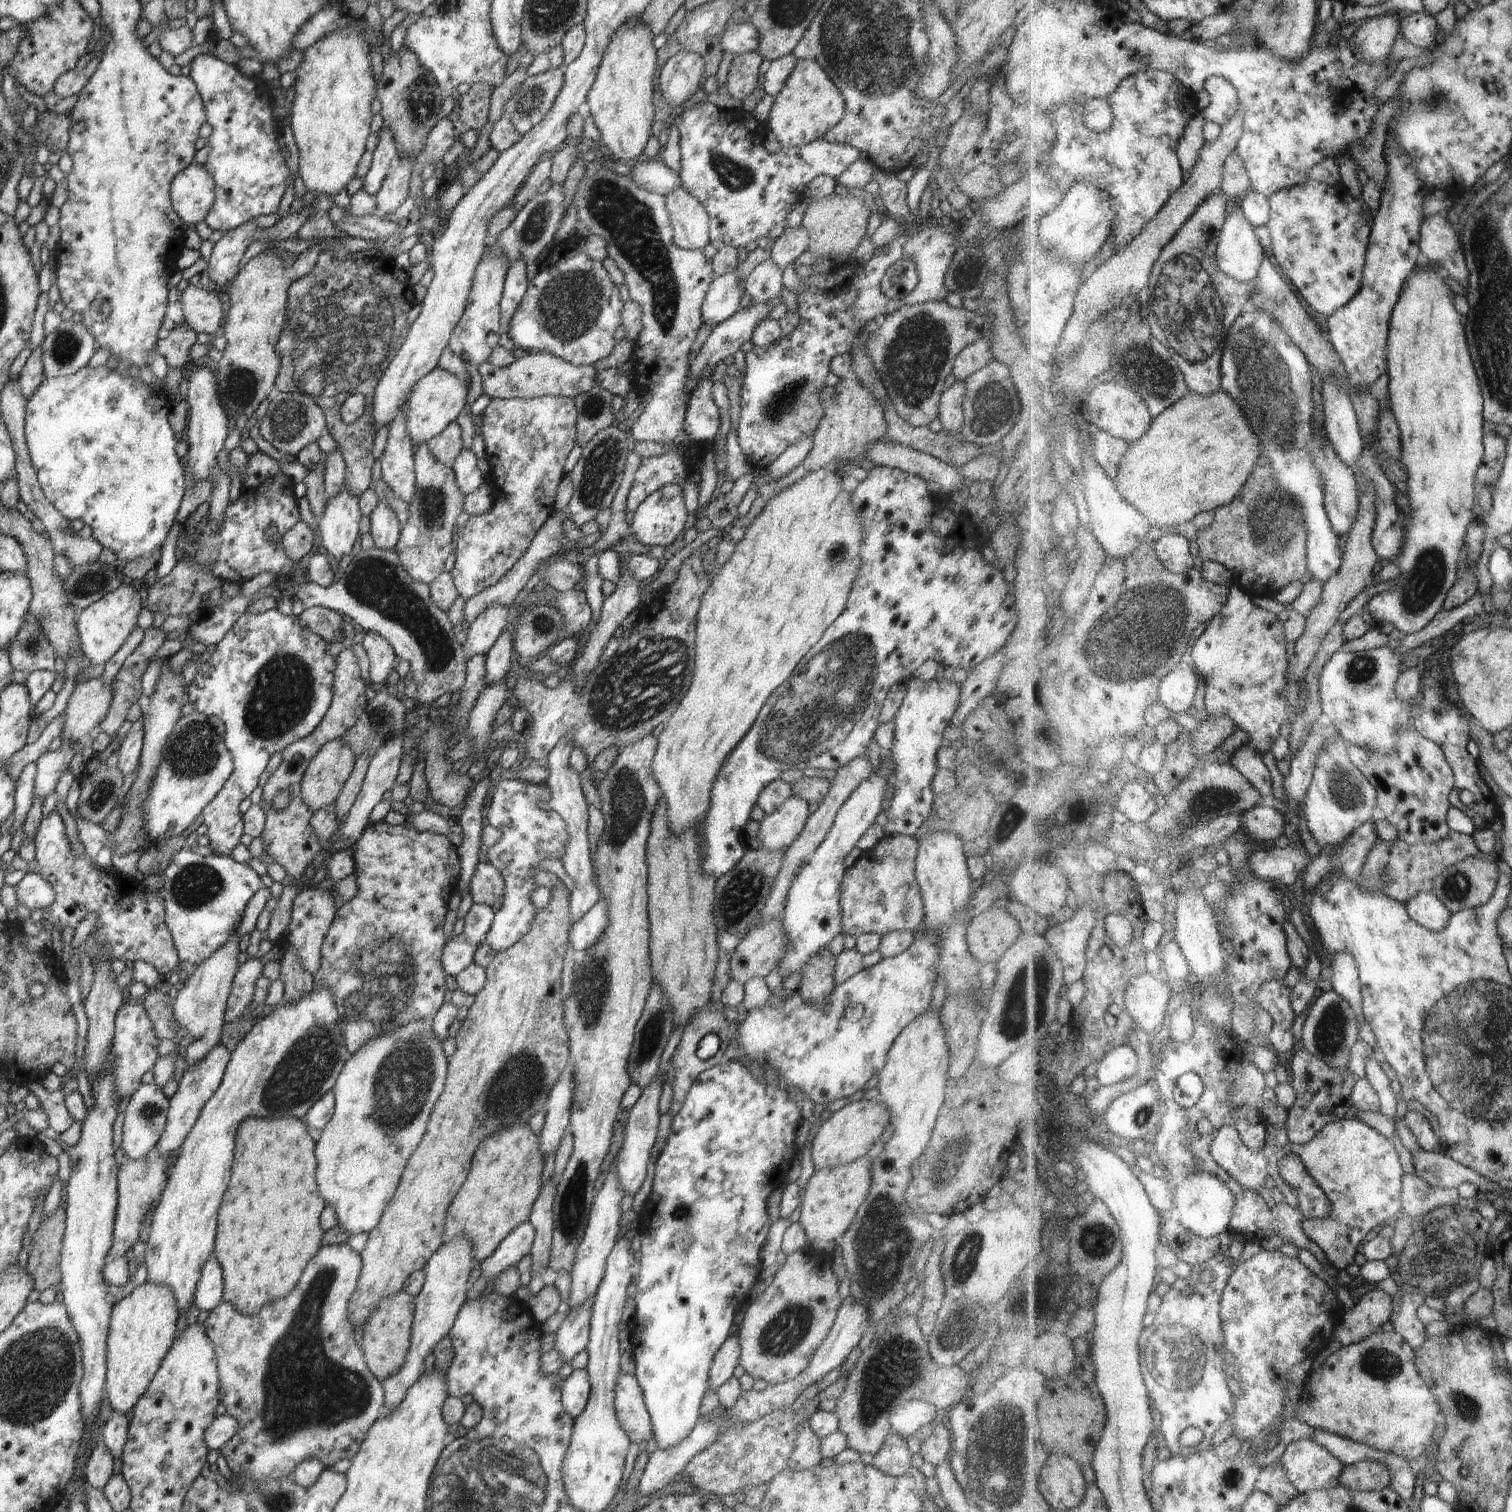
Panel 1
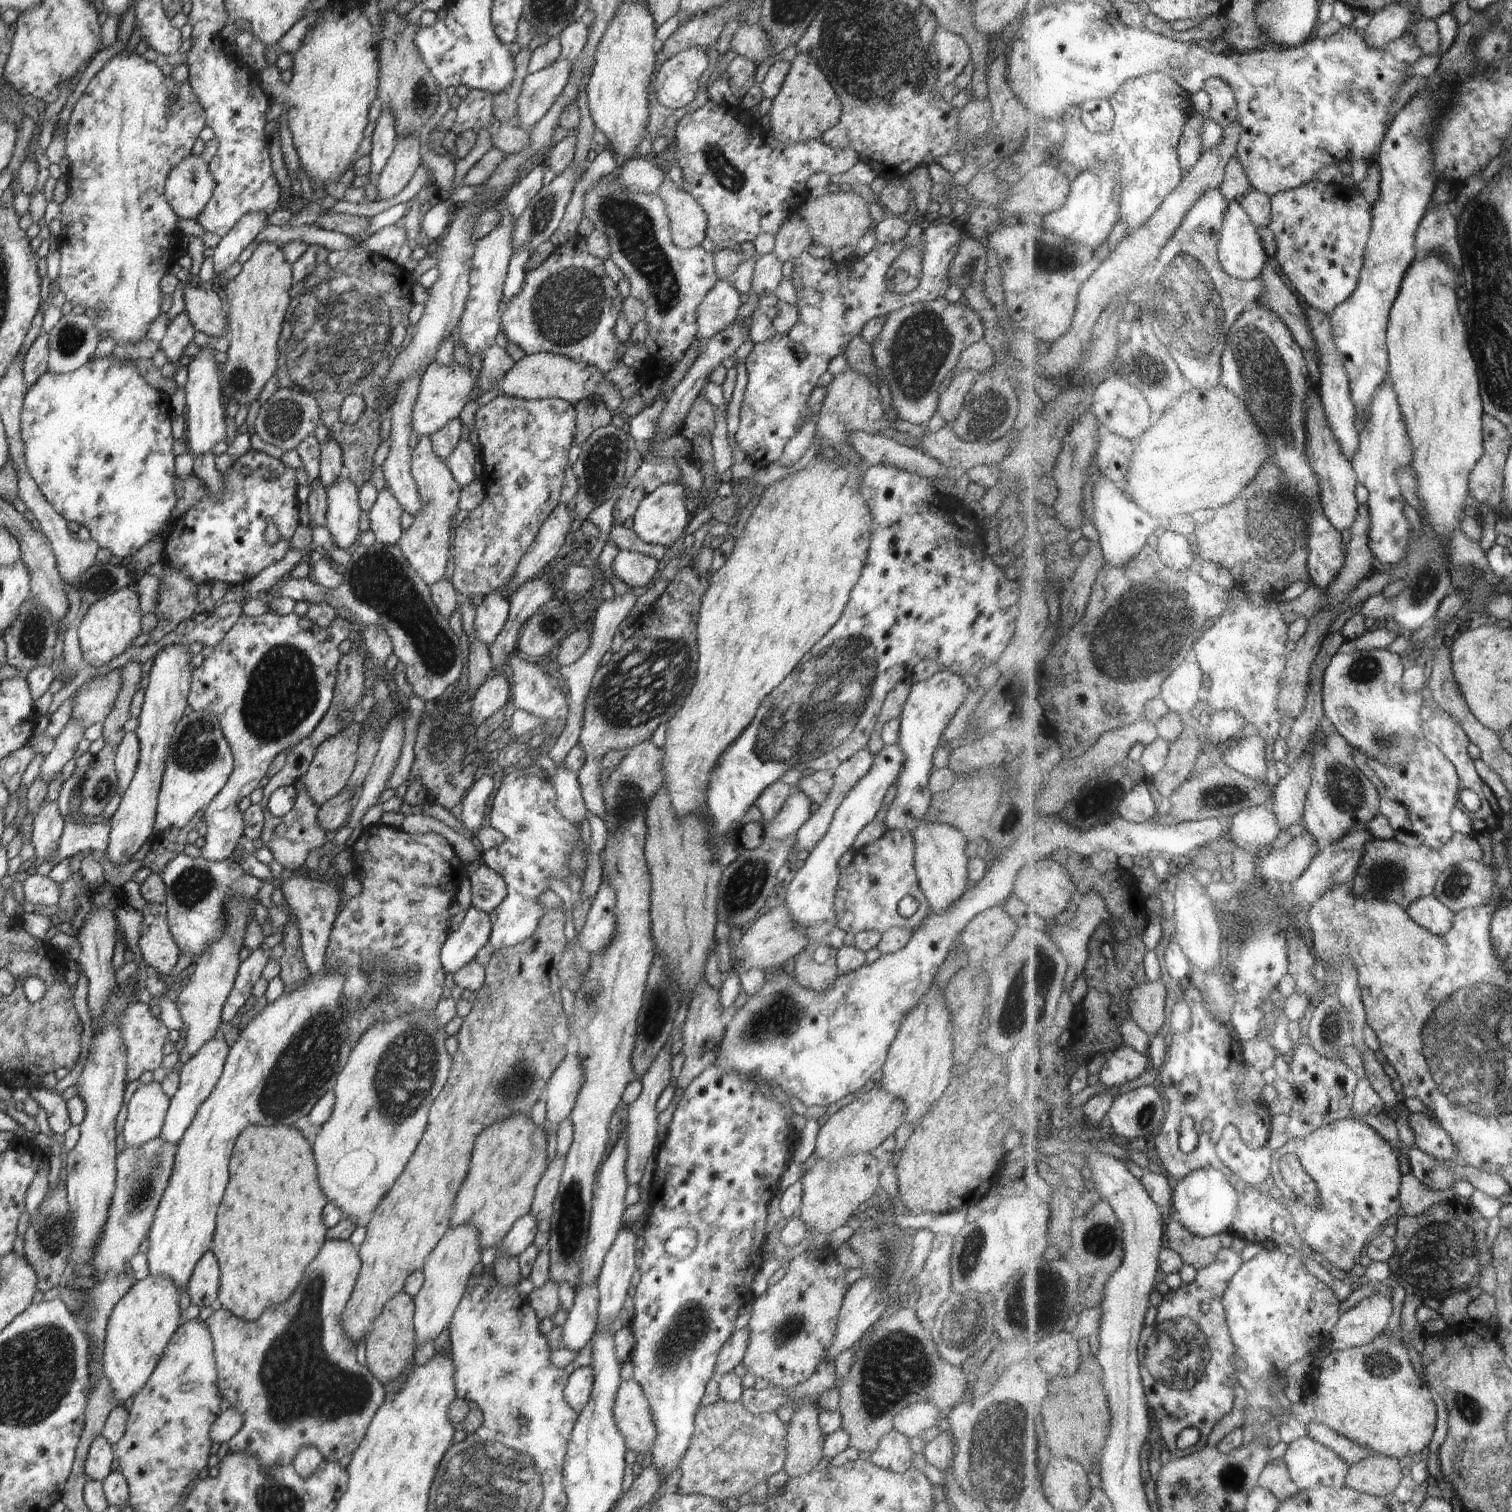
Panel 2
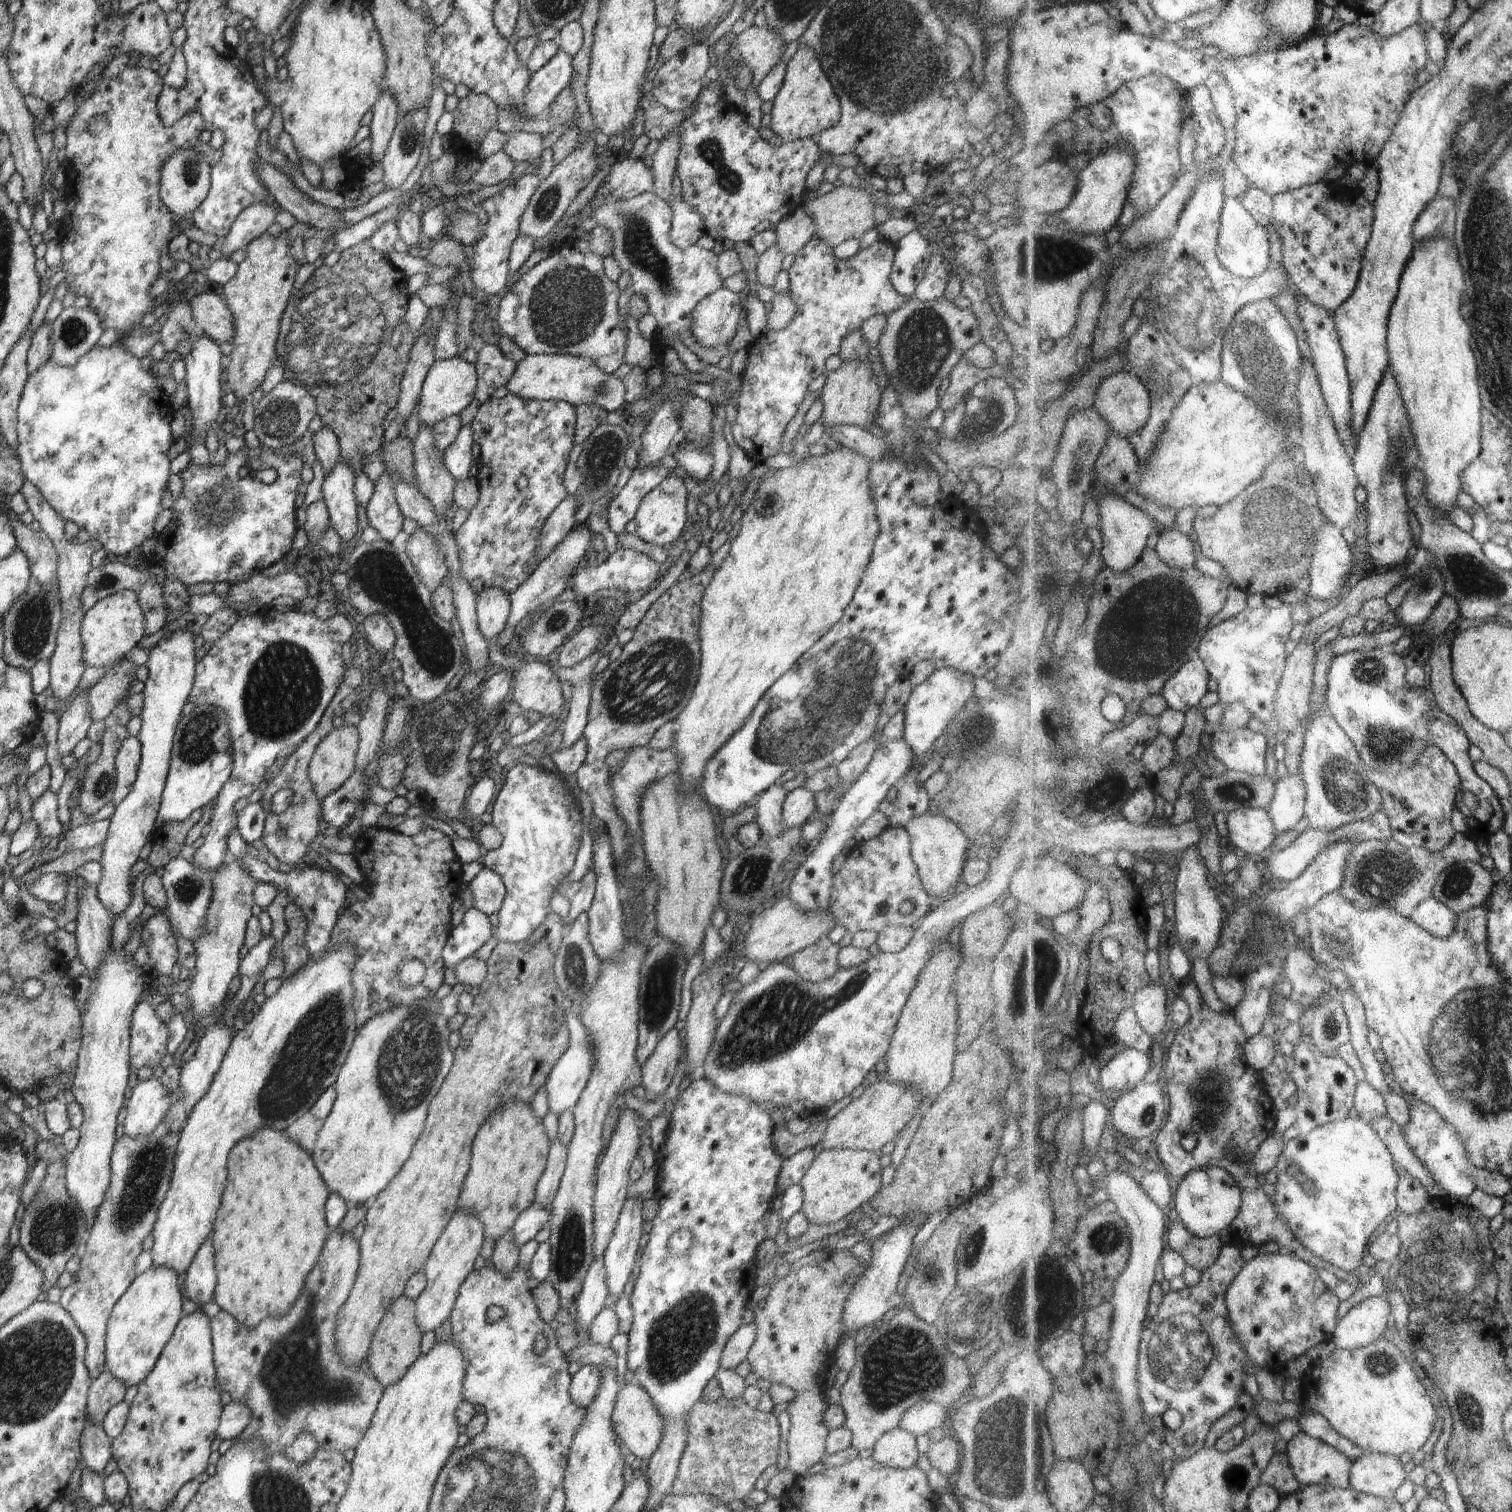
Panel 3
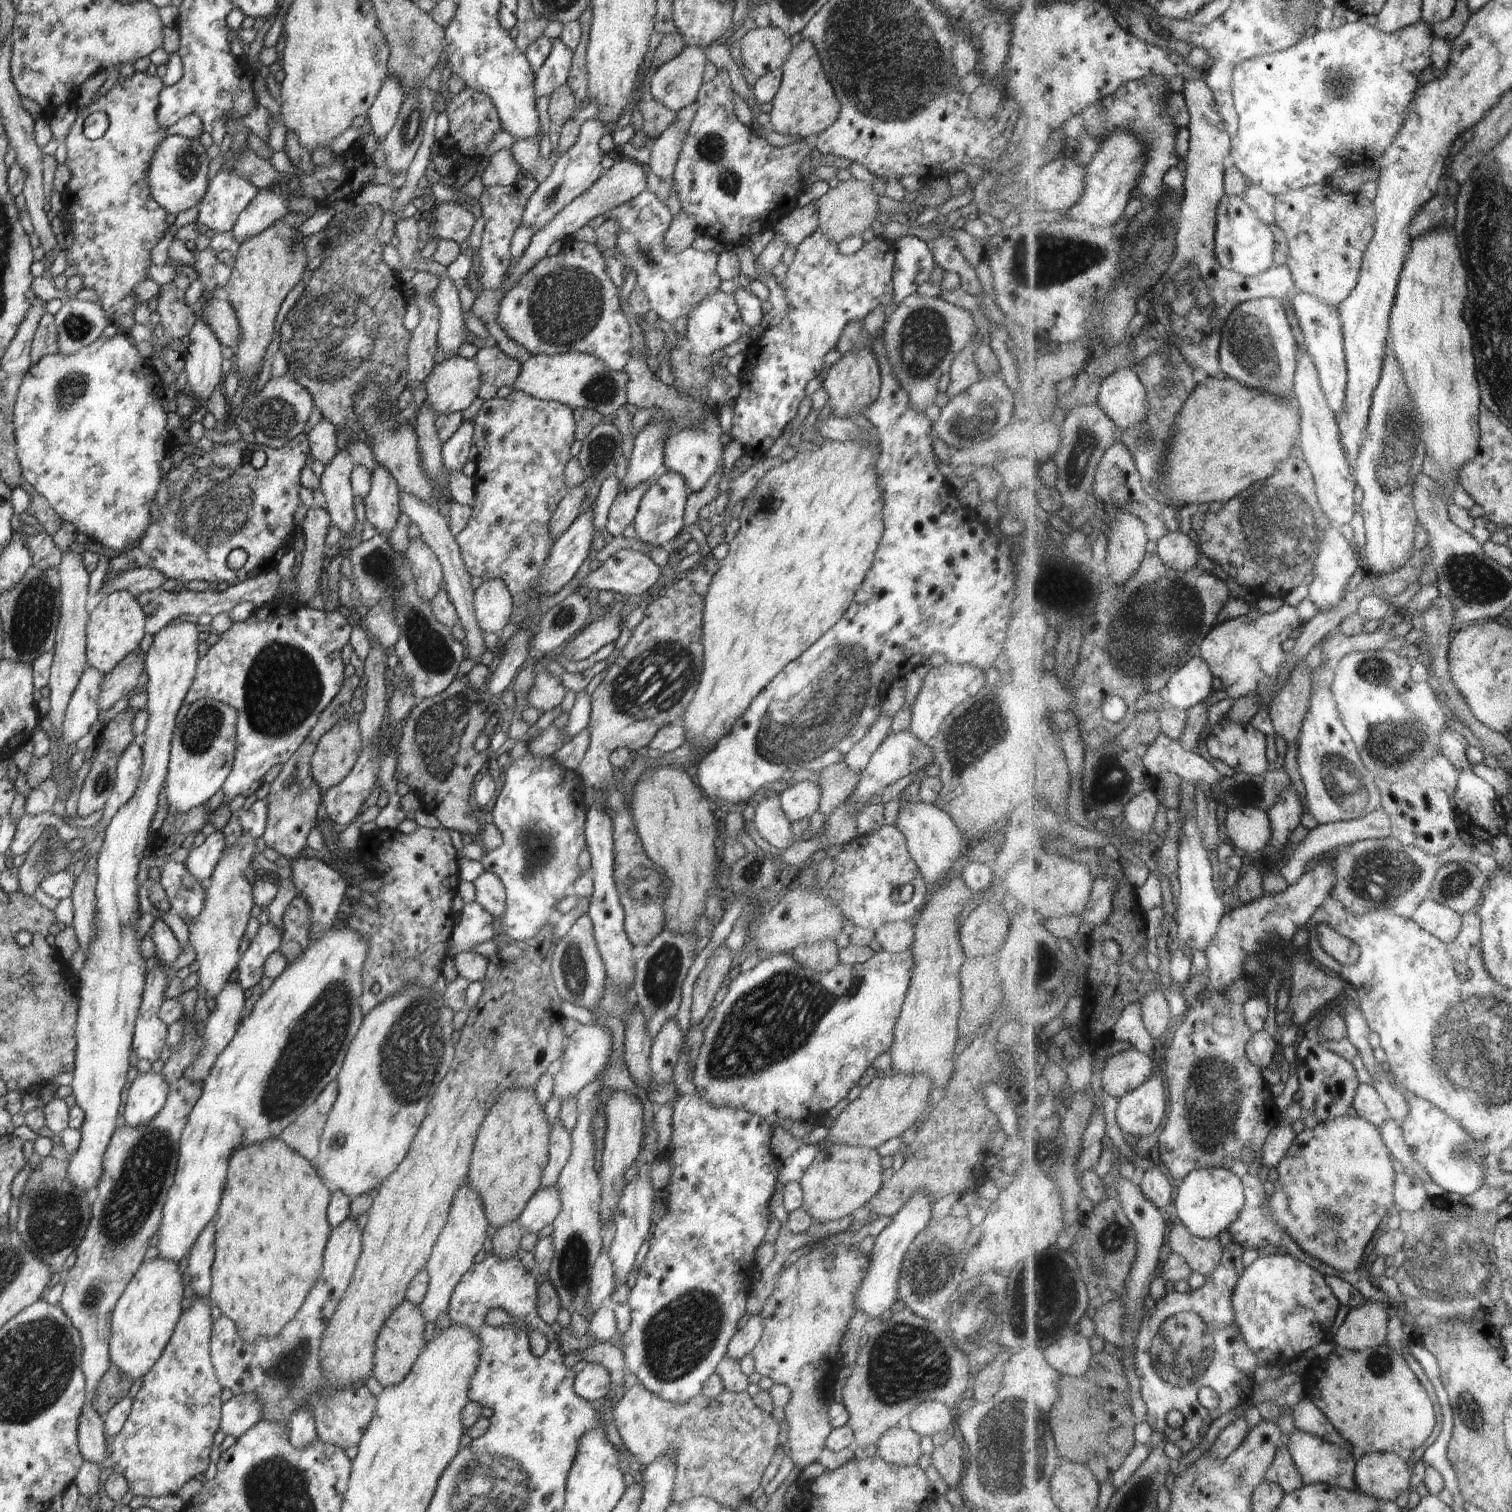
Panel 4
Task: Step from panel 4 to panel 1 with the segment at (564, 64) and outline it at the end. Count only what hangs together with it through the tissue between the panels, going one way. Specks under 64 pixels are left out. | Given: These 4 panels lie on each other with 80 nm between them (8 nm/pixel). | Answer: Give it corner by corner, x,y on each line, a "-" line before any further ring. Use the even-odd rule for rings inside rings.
565,66
530,76
506,102
504,117
524,136
551,110
564,83

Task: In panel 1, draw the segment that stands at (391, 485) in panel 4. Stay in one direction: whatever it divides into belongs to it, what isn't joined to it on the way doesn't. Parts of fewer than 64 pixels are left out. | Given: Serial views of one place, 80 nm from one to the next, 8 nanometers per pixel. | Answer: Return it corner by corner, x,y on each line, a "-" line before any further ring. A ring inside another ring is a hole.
379,502
370,514
370,535
374,547
380,550
395,550
403,528
396,518
396,512
386,502

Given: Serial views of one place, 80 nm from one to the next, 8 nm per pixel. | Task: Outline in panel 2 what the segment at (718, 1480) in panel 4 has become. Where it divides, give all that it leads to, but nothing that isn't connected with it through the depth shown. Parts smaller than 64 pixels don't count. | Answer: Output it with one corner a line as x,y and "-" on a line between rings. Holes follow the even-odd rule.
636,1380
621,1382
613,1412
616,1425
626,1440
626,1447
636,1454
651,1452
656,1440
656,1428
648,1400
-
720,1400
710,1406
700,1406
695,1416
695,1432
688,1452
682,1460
681,1467
685,1471
680,1476
679,1494
702,1494
720,1500
727,1498
739,1499
747,1494
756,1484
768,1482
768,1479
784,1470
786,1454
788,1454
788,1422
782,1422
776,1413
764,1413
754,1416
740,1402

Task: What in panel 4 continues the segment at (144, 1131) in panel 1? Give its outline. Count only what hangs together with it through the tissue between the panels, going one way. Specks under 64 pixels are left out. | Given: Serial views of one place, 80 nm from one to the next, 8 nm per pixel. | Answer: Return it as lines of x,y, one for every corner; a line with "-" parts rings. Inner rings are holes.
150,1070
140,1073
128,1088
122,1118
129,1127
150,1123
162,1110
169,1084
161,1073

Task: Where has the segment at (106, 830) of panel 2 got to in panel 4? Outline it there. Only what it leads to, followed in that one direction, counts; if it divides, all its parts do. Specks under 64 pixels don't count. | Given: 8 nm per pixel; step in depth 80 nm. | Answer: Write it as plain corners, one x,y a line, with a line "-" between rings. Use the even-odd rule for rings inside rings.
139,740
133,742
117,762
114,788
103,809
101,824
92,828
97,834
106,830
114,815
134,796
142,778
143,750

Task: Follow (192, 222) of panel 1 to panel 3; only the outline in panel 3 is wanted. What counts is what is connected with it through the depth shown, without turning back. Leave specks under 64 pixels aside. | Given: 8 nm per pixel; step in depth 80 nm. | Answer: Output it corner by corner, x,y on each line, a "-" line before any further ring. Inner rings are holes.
193,148
176,150
168,156
160,168
160,200
166,208
179,217
192,215
196,208
208,198
211,188
211,166
209,159

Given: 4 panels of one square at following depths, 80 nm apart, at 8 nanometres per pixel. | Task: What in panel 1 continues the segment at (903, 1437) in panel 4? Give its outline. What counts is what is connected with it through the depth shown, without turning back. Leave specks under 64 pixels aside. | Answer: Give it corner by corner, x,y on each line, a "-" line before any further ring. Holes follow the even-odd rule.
892,1431
886,1436
884,1444
880,1451
874,1455
870,1465
880,1470
884,1476
896,1478
911,1471
911,1459
912,1453
907,1447
907,1440

